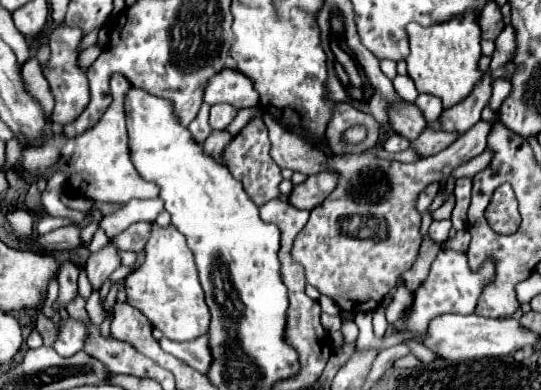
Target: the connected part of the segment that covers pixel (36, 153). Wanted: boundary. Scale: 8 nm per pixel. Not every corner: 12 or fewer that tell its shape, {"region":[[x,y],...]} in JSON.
{"region":[[113,74],[103,118],[75,138],[23,152],[29,172],[67,176],[67,191],[125,204],[157,198],[129,160],[124,98]]}

